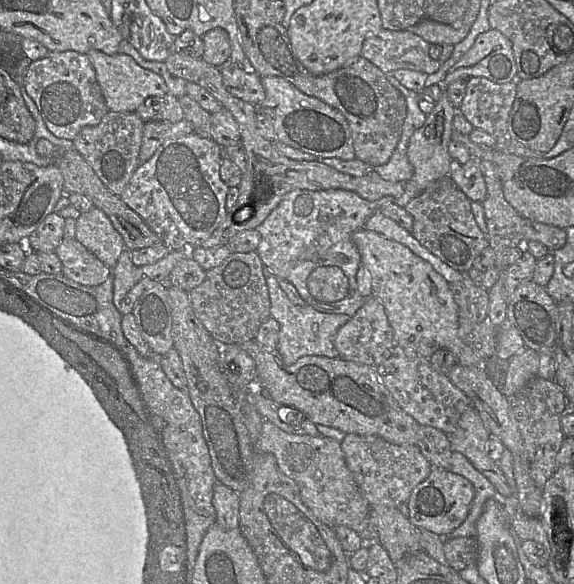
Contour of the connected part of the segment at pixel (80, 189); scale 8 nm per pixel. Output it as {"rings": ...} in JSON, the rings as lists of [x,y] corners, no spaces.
{"rings":[[[40,139],[36,144],[36,152],[41,157],[55,160],[53,165],[57,166],[62,173],[65,194],[78,193],[87,197],[94,207],[101,209],[108,216],[114,228],[121,234],[126,249],[135,250],[163,244],[161,238],[149,228],[135,211],[129,208],[119,196],[106,188],[74,146],[63,148],[46,139]]]}

